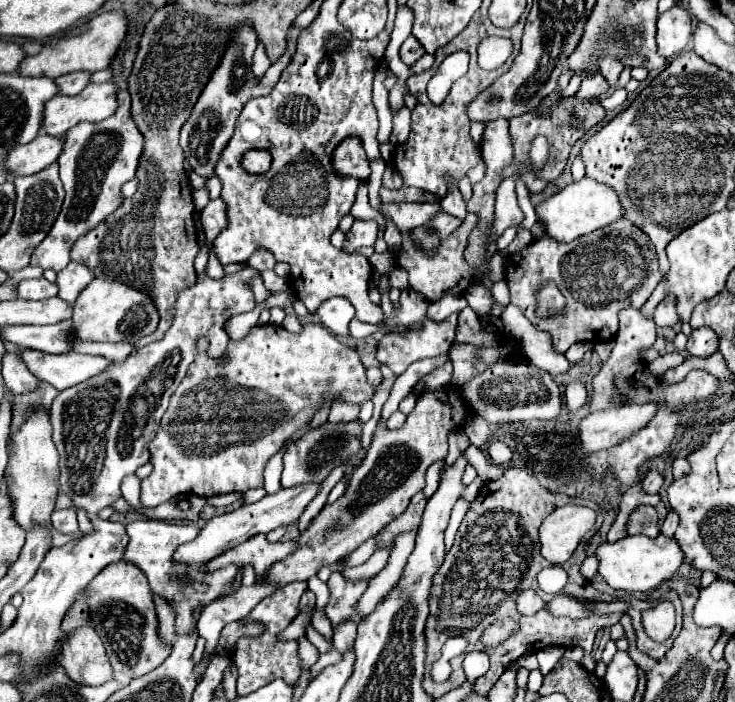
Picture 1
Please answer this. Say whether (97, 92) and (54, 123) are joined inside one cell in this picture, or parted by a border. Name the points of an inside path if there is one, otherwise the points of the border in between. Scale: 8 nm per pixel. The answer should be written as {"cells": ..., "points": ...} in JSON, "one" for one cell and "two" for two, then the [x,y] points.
{"cells":"one","points":[[77,110]]}

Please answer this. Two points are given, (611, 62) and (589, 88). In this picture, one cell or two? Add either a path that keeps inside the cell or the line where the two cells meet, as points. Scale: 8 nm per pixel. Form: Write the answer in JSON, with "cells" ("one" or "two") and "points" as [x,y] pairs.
{"cells":"two","points":[[599,71],[601,71],[601,73],[607,78],[611,91]]}

